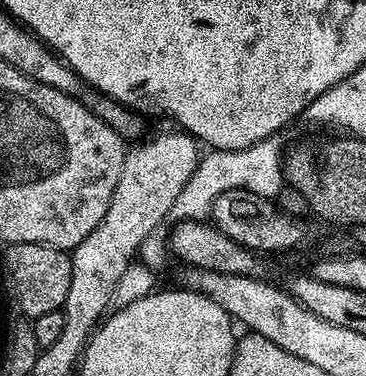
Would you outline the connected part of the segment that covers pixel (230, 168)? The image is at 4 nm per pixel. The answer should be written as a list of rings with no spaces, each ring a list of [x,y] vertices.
[[[278,136],[261,139],[261,143],[251,143],[240,147],[237,151],[211,149],[195,162],[193,175],[189,175],[189,183],[177,195],[177,203],[173,203],[171,217],[175,221],[207,221],[211,216],[211,208],[215,197],[225,191],[253,191],[253,195],[278,198],[280,189],[284,188],[283,175],[284,146],[279,146]]]

